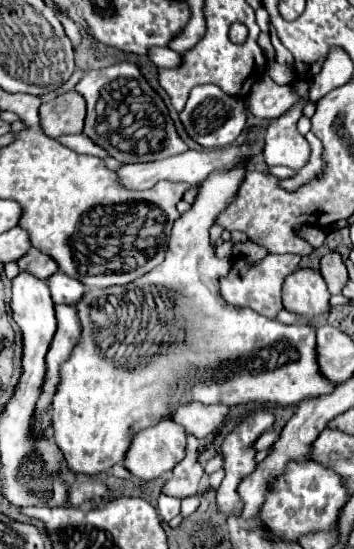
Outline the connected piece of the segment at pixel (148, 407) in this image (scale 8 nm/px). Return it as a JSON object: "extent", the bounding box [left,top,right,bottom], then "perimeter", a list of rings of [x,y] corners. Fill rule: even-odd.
{"extent":[52,160,338,474],"perimeter":[[[244,160],[242,166],[230,170],[216,170],[210,176],[200,182],[196,188],[196,200],[192,202],[190,210],[186,210],[172,228],[170,244],[166,260],[156,266],[150,274],[150,278],[156,274],[156,284],[168,286],[168,290],[176,290],[180,298],[180,318],[184,318],[184,342],[170,342],[168,348],[162,350],[162,354],[152,357],[152,362],[146,366],[138,366],[136,370],[124,370],[112,366],[112,362],[104,362],[100,358],[100,350],[96,350],[96,330],[108,330],[108,326],[90,326],[90,320],[86,326],[82,326],[82,338],[72,352],[72,358],[62,366],[62,382],[60,390],[56,392],[56,398],[52,402],[52,428],[54,428],[54,442],[60,448],[68,468],[74,474],[100,474],[110,470],[114,464],[120,464],[126,456],[126,450],[130,448],[132,436],[148,426],[154,426],[162,420],[162,414],[166,414],[166,408],[176,408],[176,404],[185,405],[193,401],[216,404],[224,402],[226,406],[234,404],[248,404],[248,402],[272,402],[280,406],[296,406],[298,402],[312,398],[312,396],[326,396],[332,394],[332,390],[338,386],[336,382],[330,382],[318,368],[316,358],[316,330],[308,324],[280,324],[274,320],[268,320],[266,316],[254,312],[248,306],[228,306],[228,302],[222,298],[222,294],[216,294],[216,282],[220,278],[228,276],[232,264],[230,258],[218,258],[214,252],[214,246],[210,242],[210,228],[214,226],[216,218],[236,200],[238,188],[248,172],[250,162]],[[246,356],[252,370],[230,370],[228,378],[216,384],[212,378],[218,372],[218,368],[224,368],[230,364],[230,360],[238,360]]]}

